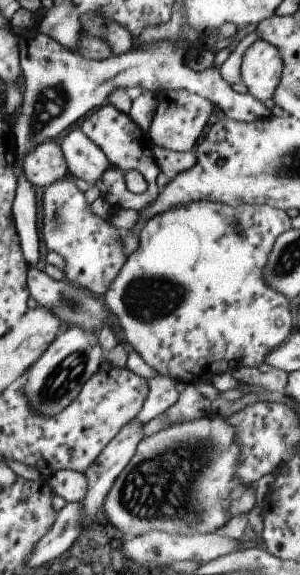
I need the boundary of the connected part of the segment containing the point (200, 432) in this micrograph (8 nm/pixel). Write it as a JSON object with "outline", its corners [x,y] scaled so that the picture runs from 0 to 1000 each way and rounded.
{"outline":[[[683,722],[647,729],[633,734],[557,741],[527,751],[490,760],[470,762],[453,774],[453,786],[437,793],[430,805],[410,814],[410,819],[390,826],[370,850],[357,856],[340,883],[347,885],[353,903],[377,913],[383,920],[420,930],[423,937],[487,929],[500,923],[563,925],[567,929],[617,929],[640,932],[657,929],[713,929],[723,920],[737,920],[773,896],[767,894],[767,854],[780,843],[780,823],[787,817],[787,803],[800,790],[793,770],[777,765],[780,746],[767,743],[767,736],[753,734],[737,723]]]}

